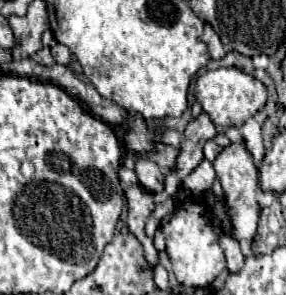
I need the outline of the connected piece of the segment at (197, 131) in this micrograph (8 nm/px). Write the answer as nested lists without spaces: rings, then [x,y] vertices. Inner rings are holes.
[[[207,113],[191,119],[181,141],[181,155],[177,159],[177,167],[165,177],[165,195],[175,195],[185,175],[189,175],[203,159],[203,145],[217,135],[217,127],[213,125]]]

